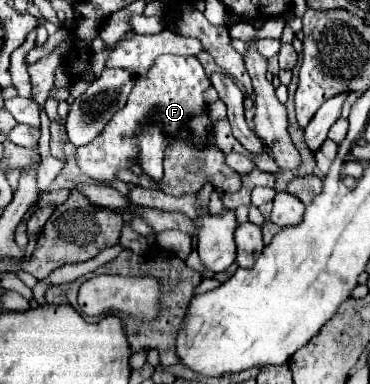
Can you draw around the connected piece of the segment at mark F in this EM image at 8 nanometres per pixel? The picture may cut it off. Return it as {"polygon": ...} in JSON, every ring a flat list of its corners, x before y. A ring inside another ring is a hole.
{"polygon":[[159,56,151,66,151,72,135,80,125,108,111,118,103,134,77,150,77,166,91,180,105,186,113,184,119,170,131,170,131,166,139,164,137,130,147,124,155,124,167,138,187,140,197,150,203,150,203,146,209,144,213,130,209,106,203,100,209,86,211,82,195,56]]}

